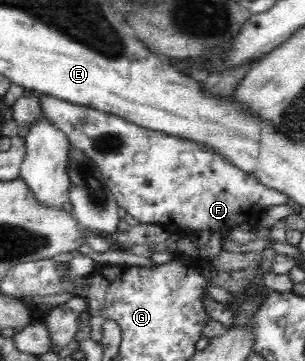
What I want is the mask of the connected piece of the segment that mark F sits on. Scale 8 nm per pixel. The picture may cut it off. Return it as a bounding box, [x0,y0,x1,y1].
[39,95,287,260]

